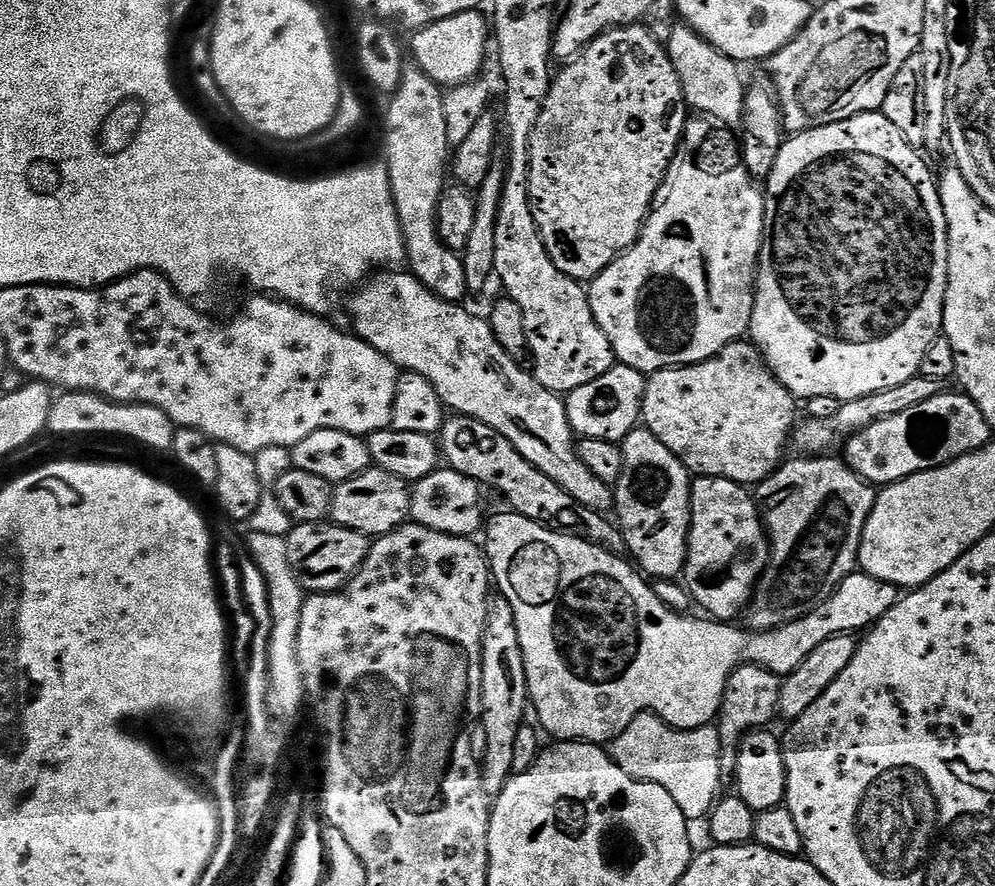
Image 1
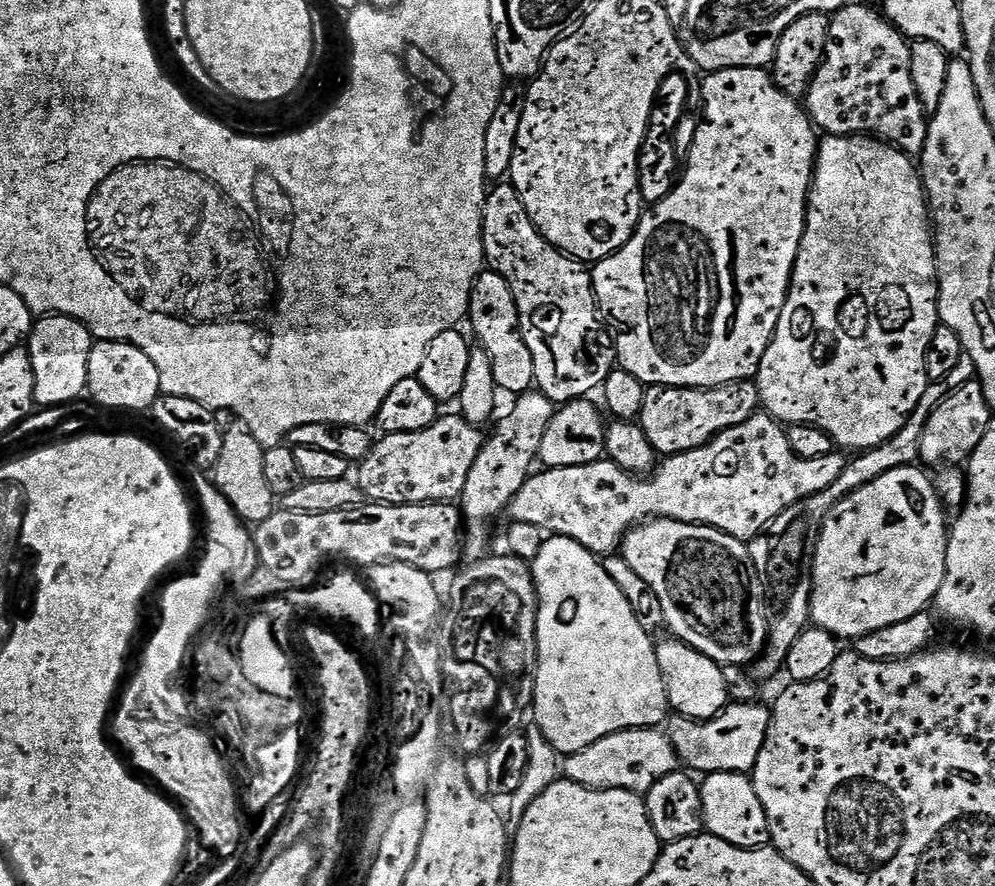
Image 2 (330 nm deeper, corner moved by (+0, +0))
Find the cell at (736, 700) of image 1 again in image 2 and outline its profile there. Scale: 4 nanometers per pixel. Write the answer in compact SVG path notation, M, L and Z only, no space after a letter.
M964 355L957 368L946 374L946 378L933 380L928 385L926 394L918 398L918 406L906 418L902 430L894 434L882 446L861 452L855 458L849 459L844 465L842 474L834 486L814 494L810 498L802 498L802 502L794 502L768 529L761 532L748 544L748 552L752 555L752 567L755 575L764 580L772 580L770 588L770 608L774 615L768 626L768 642L762 655L751 665L750 672L757 681L765 682L777 671L783 669L786 658L790 654L790 646L798 642L798 634L809 627L812 611L812 556L816 553L816 543L824 526L824 519L834 510L840 500L844 500L852 492L857 492L864 484L874 482L874 478L882 478L890 470L913 467L920 460L922 434L926 430L928 416L954 390L958 390L968 380L976 376L976 367L968 355Z

